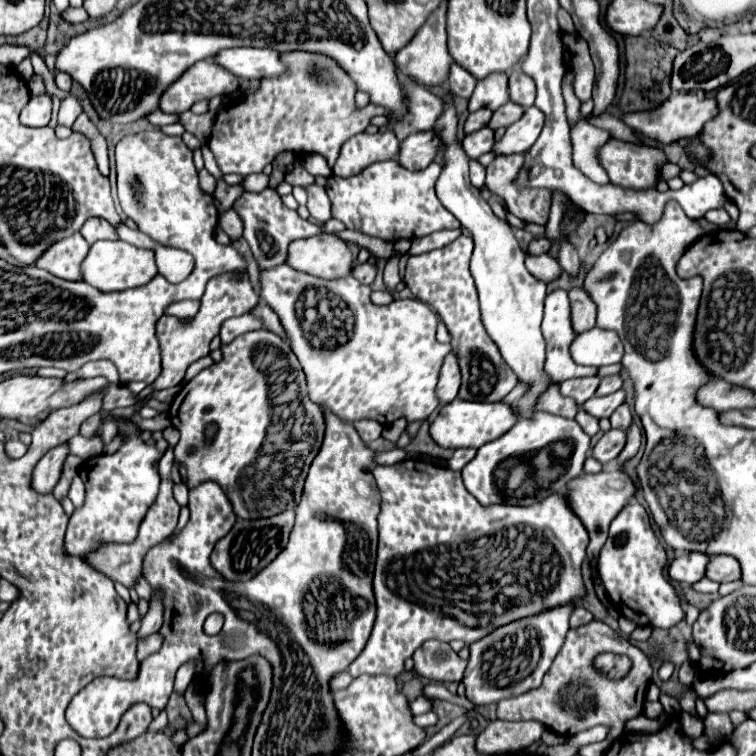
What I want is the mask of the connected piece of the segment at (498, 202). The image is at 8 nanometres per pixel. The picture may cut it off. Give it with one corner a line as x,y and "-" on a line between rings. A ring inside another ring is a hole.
492,194
492,196
490,196
490,200
488,200
488,204
490,204
492,212
494,212
494,214
496,214
500,220
504,220
504,222
506,222
506,214
508,214
508,210
506,210
506,204
504,204
504,200
502,200
500,196

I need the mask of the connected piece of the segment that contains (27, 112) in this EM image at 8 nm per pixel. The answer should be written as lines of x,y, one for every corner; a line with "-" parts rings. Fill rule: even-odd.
48,94
30,96
28,104
20,112
20,122
24,126
46,126
50,122
52,100

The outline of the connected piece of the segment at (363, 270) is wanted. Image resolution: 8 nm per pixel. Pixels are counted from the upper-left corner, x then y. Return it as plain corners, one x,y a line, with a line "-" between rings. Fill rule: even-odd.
356,264
352,268
352,276
356,280
360,280
362,284
372,284
374,282
374,276
376,276
376,268
370,266
370,264

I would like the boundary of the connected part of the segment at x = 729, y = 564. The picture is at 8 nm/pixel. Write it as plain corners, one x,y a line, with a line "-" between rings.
712,556
706,568
706,578
722,584
740,578
740,564
732,556

